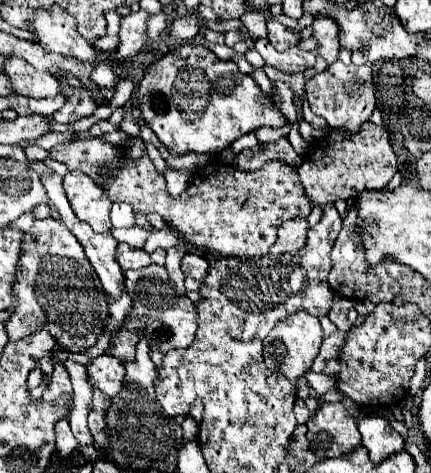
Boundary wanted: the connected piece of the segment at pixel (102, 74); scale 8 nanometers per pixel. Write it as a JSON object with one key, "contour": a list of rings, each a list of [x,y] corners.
{"contour":[[[97,64],[95,70],[93,70],[93,74],[91,74],[91,78],[93,78],[99,86],[105,86],[105,88],[109,88],[109,90],[113,90],[113,88],[115,88],[115,82],[117,82],[113,70],[111,70],[109,66],[105,66],[105,64]]]}

